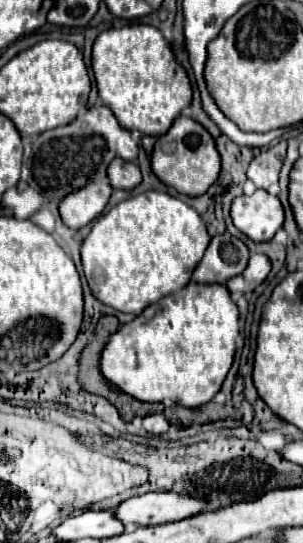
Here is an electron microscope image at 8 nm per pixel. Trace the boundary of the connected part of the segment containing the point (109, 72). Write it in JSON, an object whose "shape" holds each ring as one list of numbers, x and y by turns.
{"shape":[[131,24,105,30,93,44,93,76,99,98,115,114,125,130,139,130,147,136,161,136,183,108,191,104,187,72,177,64,163,34,147,24]]}

